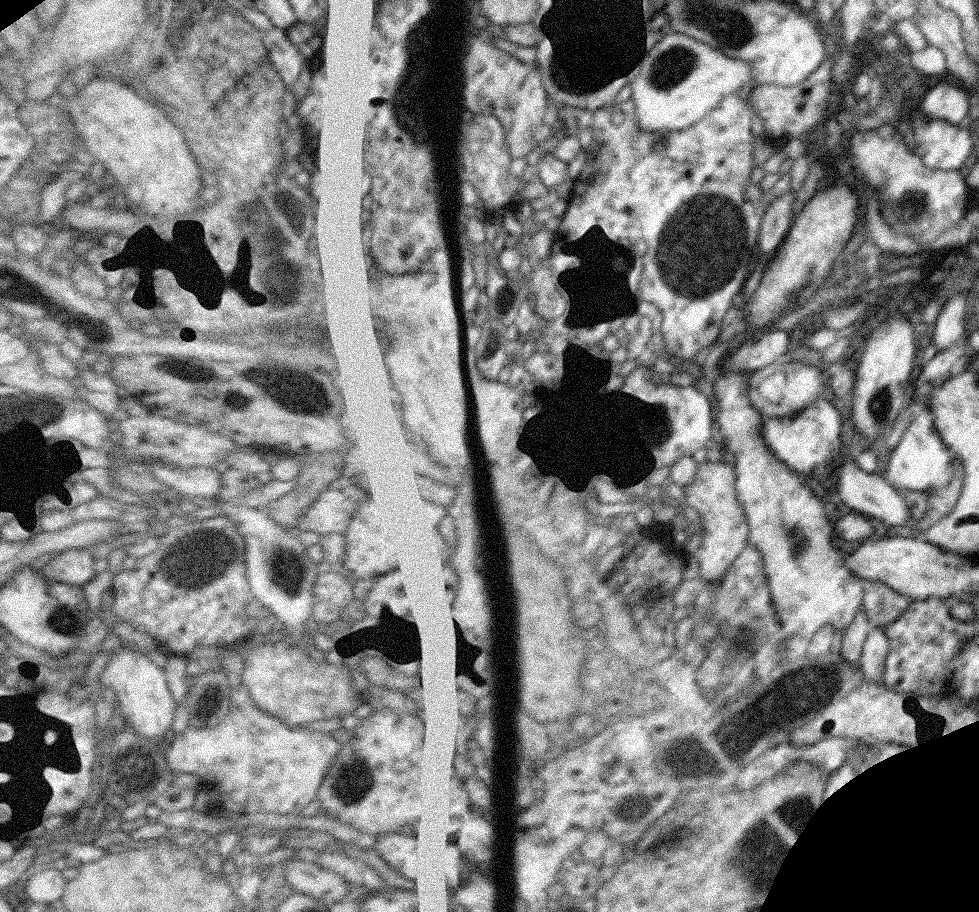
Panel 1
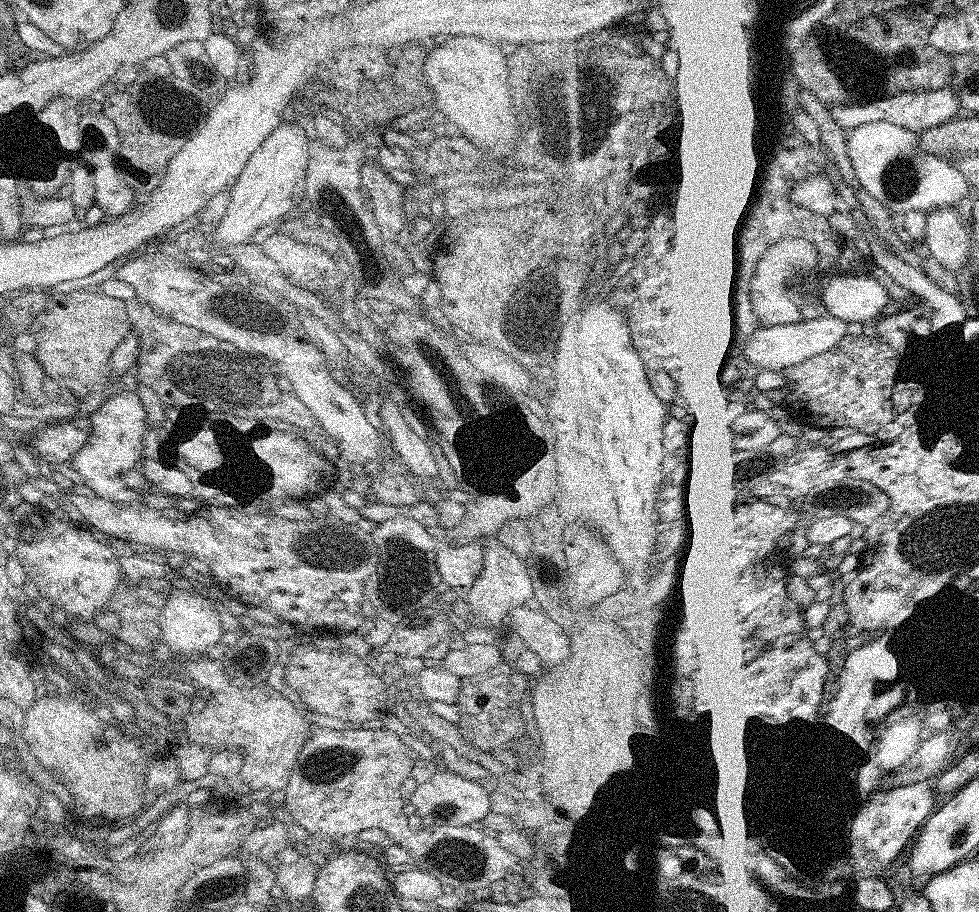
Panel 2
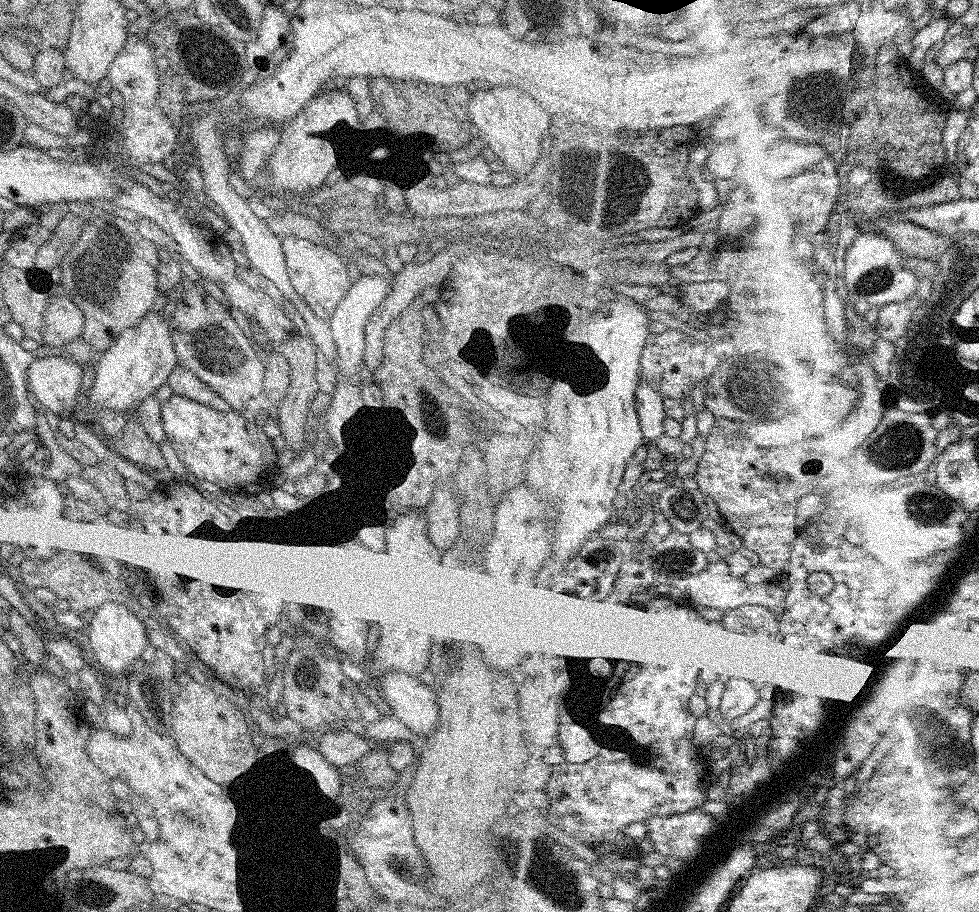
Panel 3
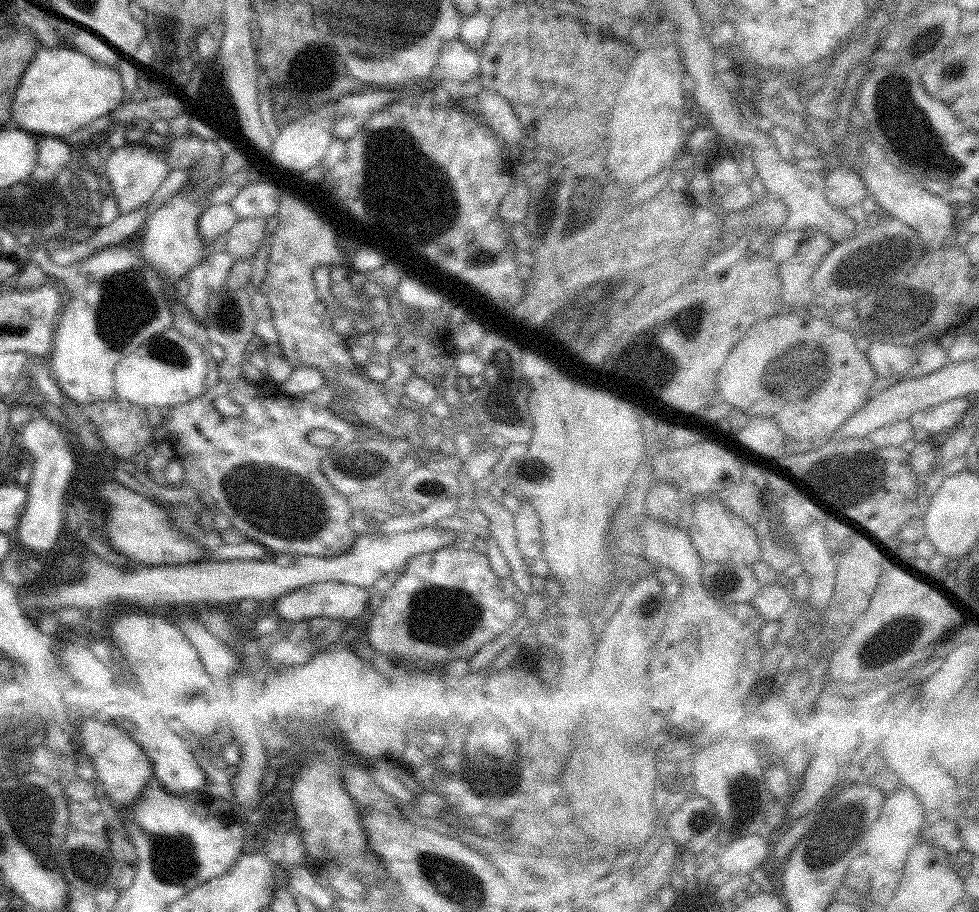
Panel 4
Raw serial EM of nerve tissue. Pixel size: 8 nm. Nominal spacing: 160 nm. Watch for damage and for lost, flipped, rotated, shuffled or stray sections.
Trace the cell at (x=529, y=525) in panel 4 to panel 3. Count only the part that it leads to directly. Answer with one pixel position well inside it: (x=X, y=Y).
(x=583, y=741)

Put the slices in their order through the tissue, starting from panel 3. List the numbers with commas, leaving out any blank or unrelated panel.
3, 2, 1, 4

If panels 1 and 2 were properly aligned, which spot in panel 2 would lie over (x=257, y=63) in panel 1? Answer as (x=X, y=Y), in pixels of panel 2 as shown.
(x=651, y=97)

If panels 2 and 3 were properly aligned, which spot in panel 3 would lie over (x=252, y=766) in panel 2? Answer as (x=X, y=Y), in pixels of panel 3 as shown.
(x=137, y=787)

